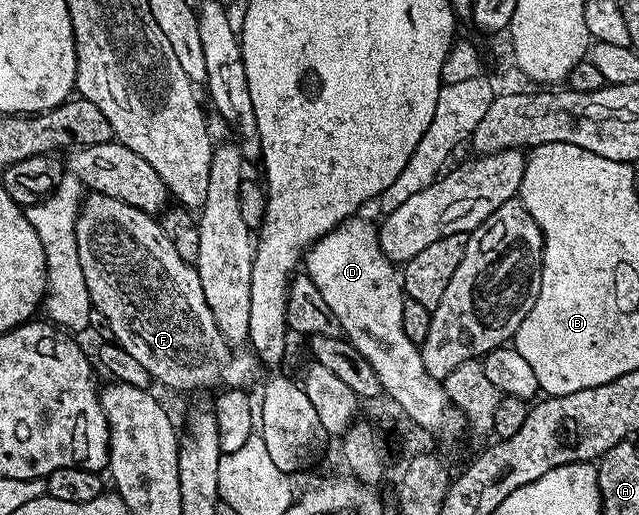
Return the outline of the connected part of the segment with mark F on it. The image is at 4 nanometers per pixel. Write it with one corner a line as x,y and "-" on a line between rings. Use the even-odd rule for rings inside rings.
88,192
79,207
75,234
77,259
81,259
81,271
85,271
93,308
109,319
115,341
137,359
152,379
171,389
246,386
250,363
231,354
232,346
221,335
213,311
209,311
209,303
205,303
199,272
177,255
177,247
169,243
165,231
152,214
129,207
129,203
121,203
121,199

